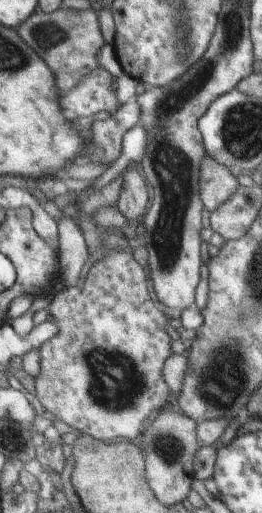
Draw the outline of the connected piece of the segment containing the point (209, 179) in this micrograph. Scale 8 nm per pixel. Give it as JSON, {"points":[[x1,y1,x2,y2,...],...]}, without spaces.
{"points":[[205,152,199,162,199,170,195,173,199,186,199,199,205,210,209,212,215,210,215,206,223,204,225,198,231,198,231,194,237,190,237,180,229,172,229,168,217,164]]}

